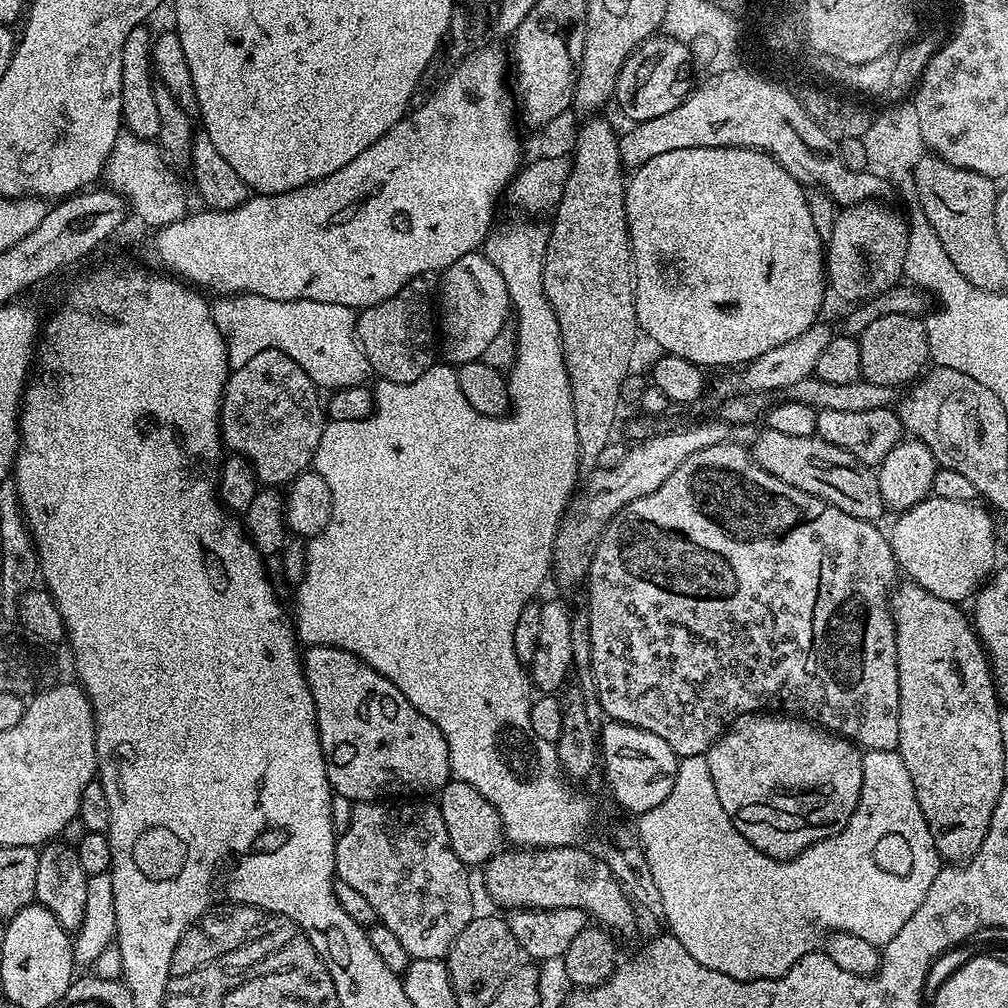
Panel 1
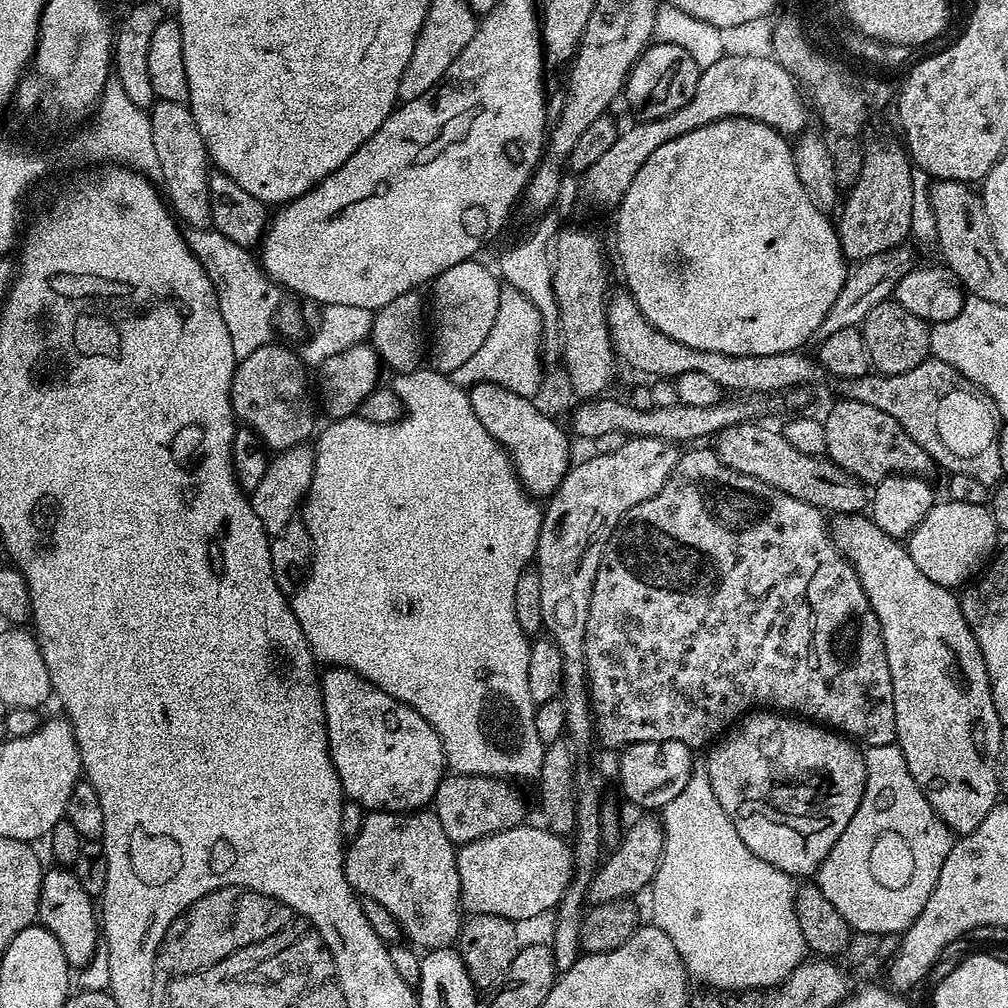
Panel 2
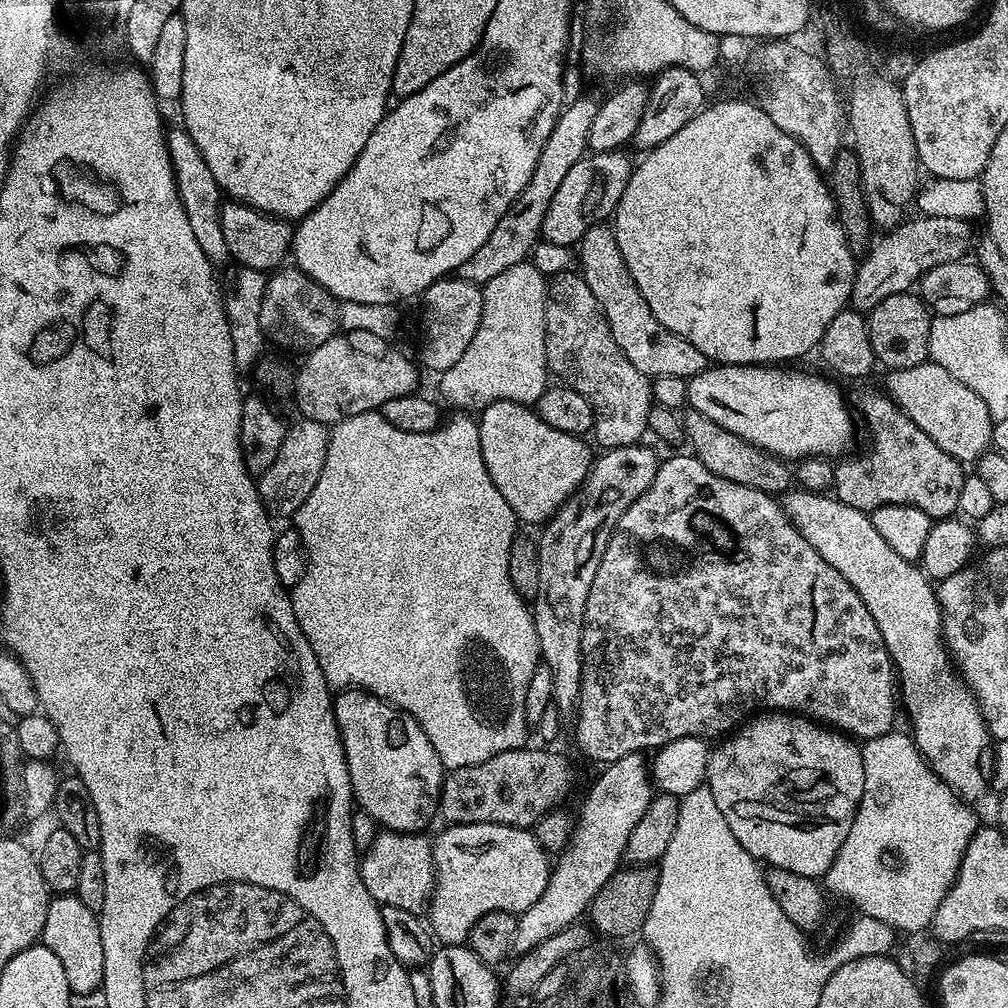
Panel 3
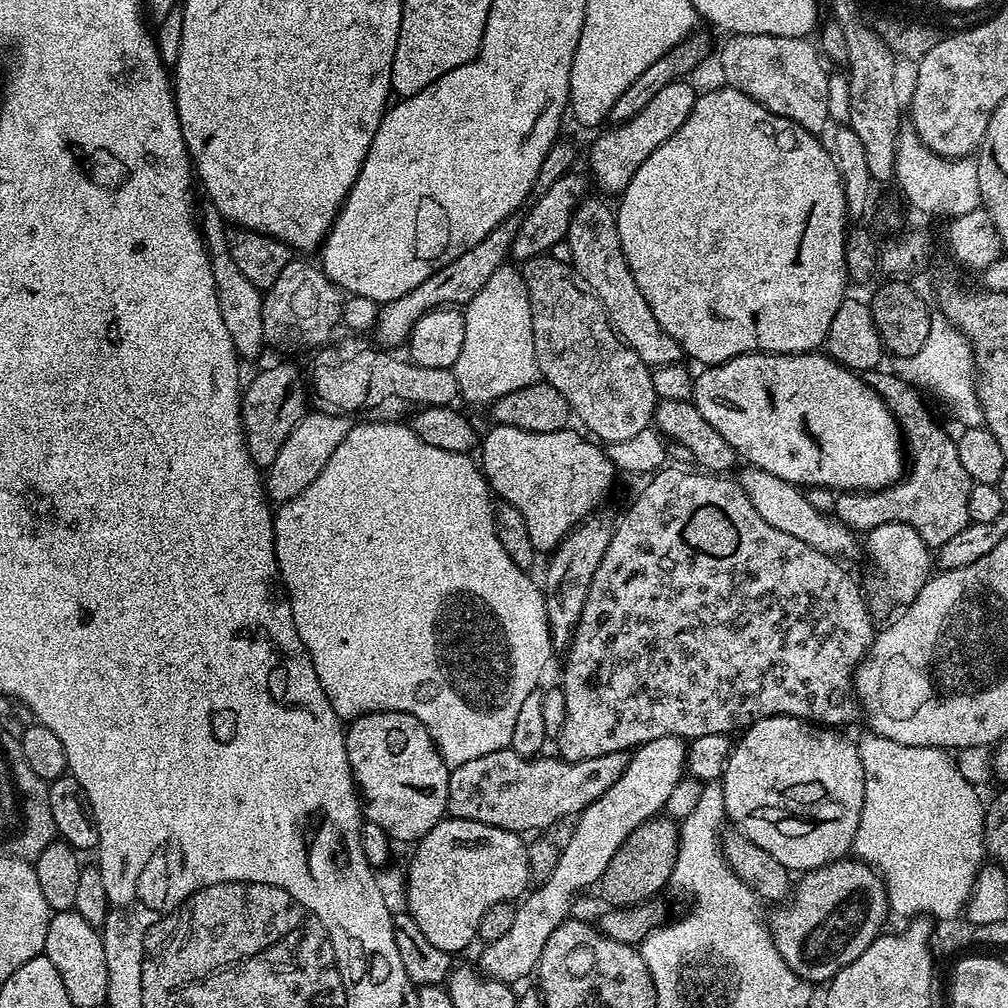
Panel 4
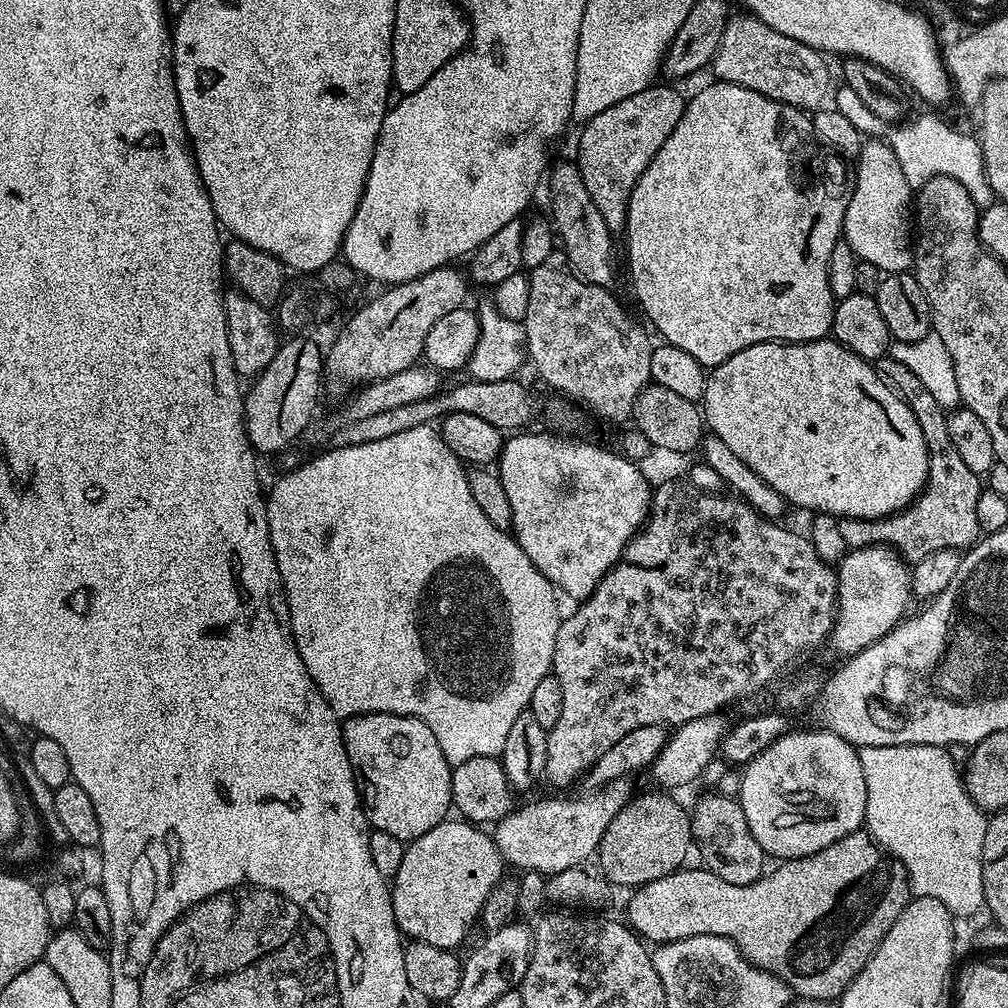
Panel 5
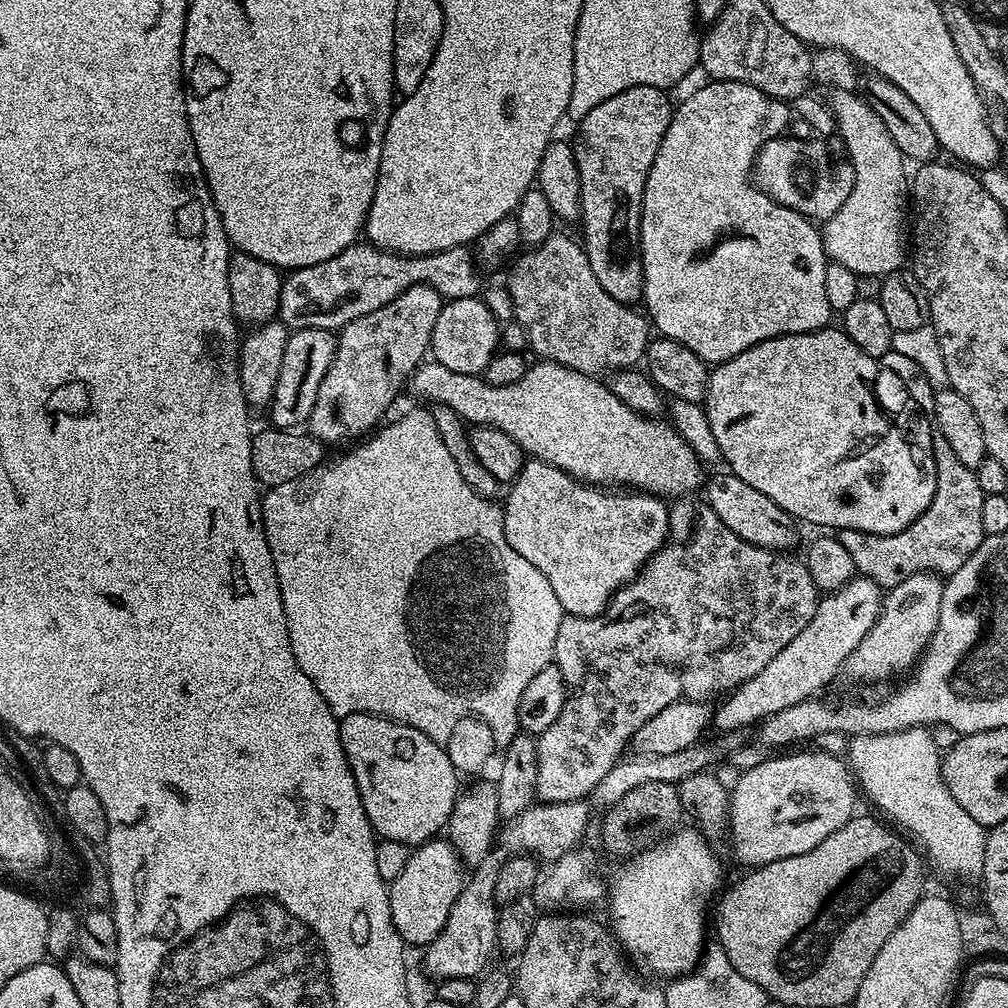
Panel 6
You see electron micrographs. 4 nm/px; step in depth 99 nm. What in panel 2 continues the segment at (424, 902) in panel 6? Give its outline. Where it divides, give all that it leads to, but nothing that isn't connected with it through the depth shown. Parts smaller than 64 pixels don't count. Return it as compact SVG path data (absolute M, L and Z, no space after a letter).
M531 822L459 845L456 865L465 913L494 914L517 922L532 920L543 912L551 913L564 897L574 871L569 841L543 826L535 828Z

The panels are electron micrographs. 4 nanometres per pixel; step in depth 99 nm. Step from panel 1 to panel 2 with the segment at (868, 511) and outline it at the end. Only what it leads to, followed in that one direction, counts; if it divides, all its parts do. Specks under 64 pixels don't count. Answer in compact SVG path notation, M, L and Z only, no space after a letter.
M760 423L730 426L715 437L716 457L727 468L750 478L758 478L766 482L766 486L774 486L774 490L782 490L790 494L790 498L798 498L798 502L806 502L828 514L860 514L865 511L870 496L860 479L842 470L832 460L806 455L786 442L783 431L776 429L775 432Z

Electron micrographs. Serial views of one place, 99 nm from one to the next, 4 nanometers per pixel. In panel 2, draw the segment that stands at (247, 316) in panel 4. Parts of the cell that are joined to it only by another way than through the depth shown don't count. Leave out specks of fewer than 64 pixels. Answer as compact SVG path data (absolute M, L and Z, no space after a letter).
M157 100L146 116L146 136L154 142L154 154L158 154L159 183L171 211L188 228L209 227L212 222L208 185L210 161L206 142L202 142L202 134L198 134L198 122L194 122L194 114L188 105Z

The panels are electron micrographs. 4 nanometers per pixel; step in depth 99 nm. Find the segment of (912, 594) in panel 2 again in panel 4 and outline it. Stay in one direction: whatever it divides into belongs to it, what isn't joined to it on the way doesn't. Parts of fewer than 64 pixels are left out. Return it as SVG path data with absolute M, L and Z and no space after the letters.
M751 466L742 468L739 469L739 472L741 471L740 476L738 475L740 489L746 494L746 498L750 498L750 506L754 506L754 510L758 510L758 515L769 526L774 526L774 530L782 530L782 534L791 534L793 538L798 538L798 542L806 542L806 546L810 546L819 552L825 552L827 556L833 558L845 558L844 556L850 555L855 548L858 548L857 533L843 524L841 520L833 518L827 511L821 510L810 503L807 495L797 485L778 478L778 474L766 474L766 470L761 468Z

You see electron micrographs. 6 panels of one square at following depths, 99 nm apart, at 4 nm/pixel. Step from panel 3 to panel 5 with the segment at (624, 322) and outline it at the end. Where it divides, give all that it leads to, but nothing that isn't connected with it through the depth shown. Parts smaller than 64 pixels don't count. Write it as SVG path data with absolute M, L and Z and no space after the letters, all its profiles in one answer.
M579 163L555 164L547 173L546 188L548 184L548 192L552 195L550 223L558 237L559 247L564 247L563 259L577 276L589 284L611 289L616 280L616 248L612 245L614 233L606 226L606 218L602 218L598 206L594 206L594 198L590 198L586 191Z

